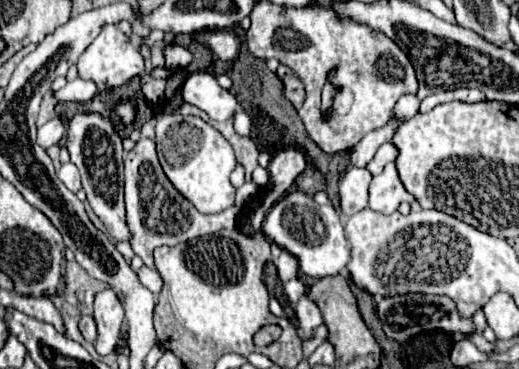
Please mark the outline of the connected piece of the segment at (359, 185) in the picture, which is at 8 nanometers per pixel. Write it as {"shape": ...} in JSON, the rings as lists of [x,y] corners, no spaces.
{"shape":[[[349,168],[339,182],[339,198],[341,198],[341,216],[349,218],[355,212],[367,208],[367,188],[371,182],[371,174],[367,168]]]}

